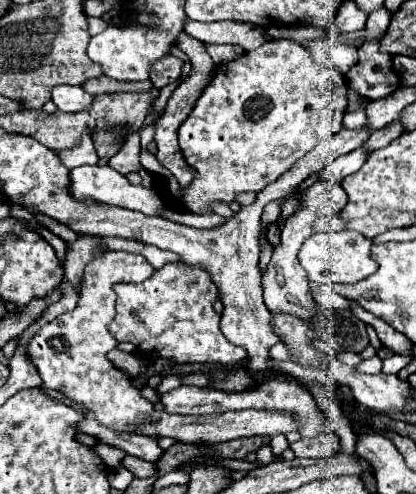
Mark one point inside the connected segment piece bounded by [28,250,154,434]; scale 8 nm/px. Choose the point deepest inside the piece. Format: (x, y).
(70, 353)

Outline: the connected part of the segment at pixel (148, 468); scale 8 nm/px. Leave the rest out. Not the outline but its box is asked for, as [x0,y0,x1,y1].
[124,456,158,478]

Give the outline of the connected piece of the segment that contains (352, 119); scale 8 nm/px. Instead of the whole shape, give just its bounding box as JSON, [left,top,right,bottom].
[344,110,366,128]

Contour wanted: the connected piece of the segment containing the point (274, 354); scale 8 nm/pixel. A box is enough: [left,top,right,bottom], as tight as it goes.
[269,342,293,361]

